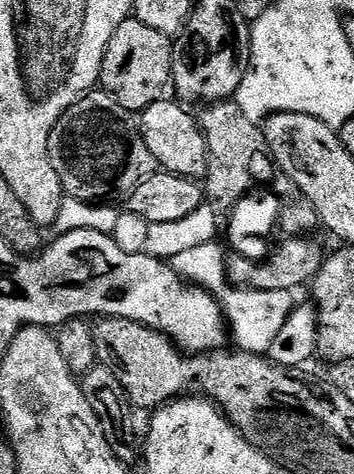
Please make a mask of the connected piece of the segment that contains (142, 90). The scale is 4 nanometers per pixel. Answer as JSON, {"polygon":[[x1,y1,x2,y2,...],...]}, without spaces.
{"polygon":[[128,19,116,30,105,52,100,84,112,98,117,100,118,106,122,110,142,112,151,104,160,102,164,98,163,93,168,92,172,84,174,54,175,45,170,36]]}

